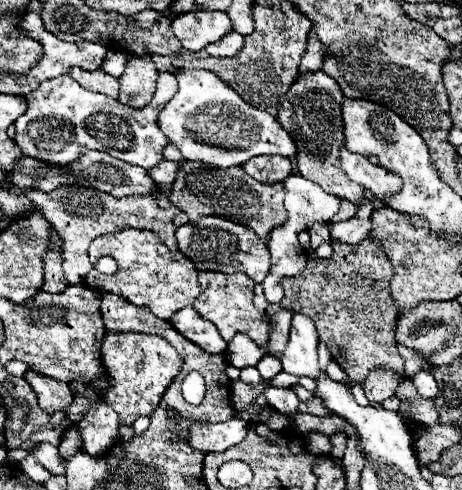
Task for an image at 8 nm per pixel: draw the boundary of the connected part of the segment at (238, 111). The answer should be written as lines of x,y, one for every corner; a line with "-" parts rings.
208,70
178,72
178,92
160,110
160,130
176,144
186,160
204,162
214,168
242,166
260,154
296,158
294,138
282,128
276,116
248,104
234,88

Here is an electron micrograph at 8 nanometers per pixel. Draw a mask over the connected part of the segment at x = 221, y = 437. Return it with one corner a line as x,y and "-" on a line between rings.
230,418
226,422
220,424
192,424
192,446
196,446
196,450
202,452
224,452
226,448
238,444
240,440
244,440
248,430
248,422
240,420
240,418

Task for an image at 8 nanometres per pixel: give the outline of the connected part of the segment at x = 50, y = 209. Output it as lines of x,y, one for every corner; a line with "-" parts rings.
76,184
58,186
52,192
42,192
38,188
30,188
24,192
44,214
44,218
54,226
54,230
62,238
62,268
68,284
82,284
84,276
92,270
92,264
88,260
88,246
94,238
120,232
126,228
140,228
154,232
170,250
178,250
176,244
176,228
188,222
188,216
180,212
168,196
126,196
126,198
114,198
104,192
98,192
94,188
84,188

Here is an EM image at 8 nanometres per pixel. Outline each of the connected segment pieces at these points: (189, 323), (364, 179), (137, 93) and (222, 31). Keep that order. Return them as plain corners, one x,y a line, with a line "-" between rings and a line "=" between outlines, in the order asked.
186,306
186,308
178,310
170,318
170,324
180,334
184,334
188,340
192,340
194,344
198,344
200,348
204,348
212,354
226,350
226,340
220,336
218,328
210,320
200,318
200,314
196,312
194,306
=
340,148
340,164
344,174
352,180
370,190
370,194
378,200
382,200
388,206
388,200
402,190
402,178
400,174
386,170
378,164
372,164
366,156
352,154
346,148
=
128,52
128,62
124,74
120,76
120,96
118,100
132,108
146,106
154,96
154,86
158,78
158,70
152,62
150,54
132,54
=
194,10
174,16
172,30
186,50
198,52
206,44
212,44
232,32
232,22
230,16
220,10

